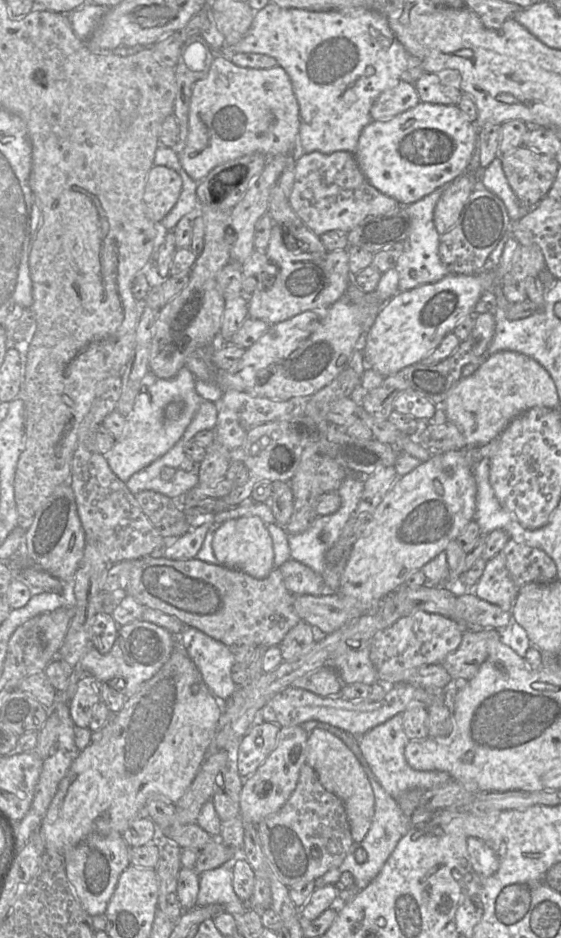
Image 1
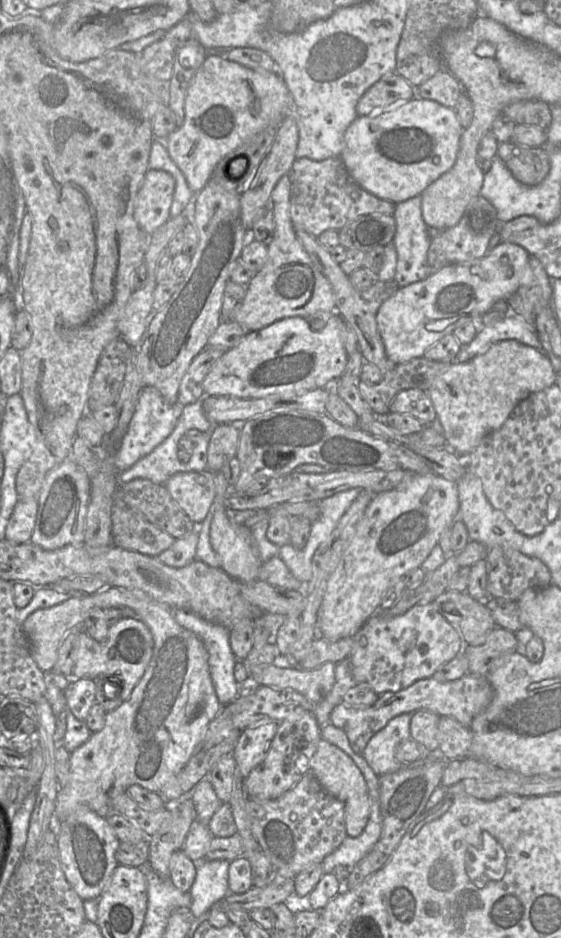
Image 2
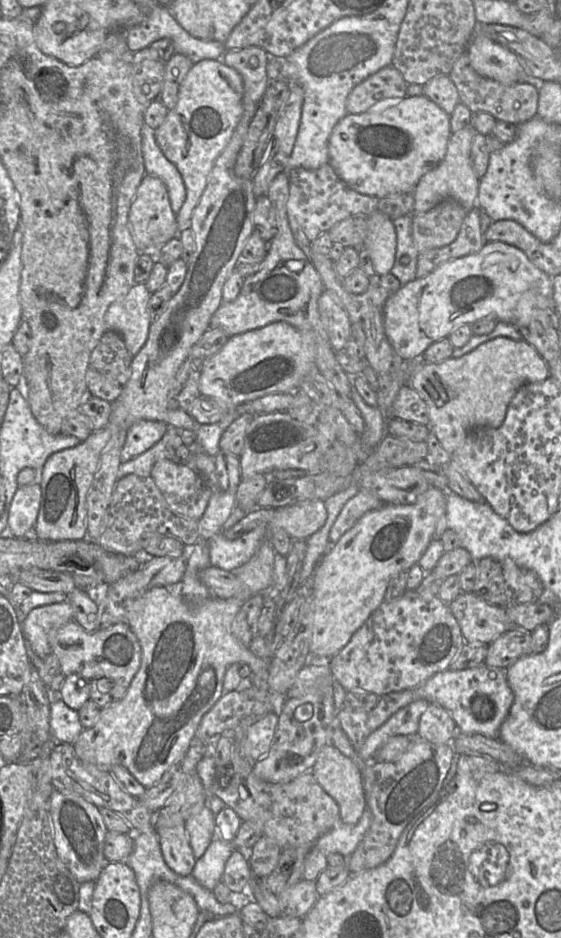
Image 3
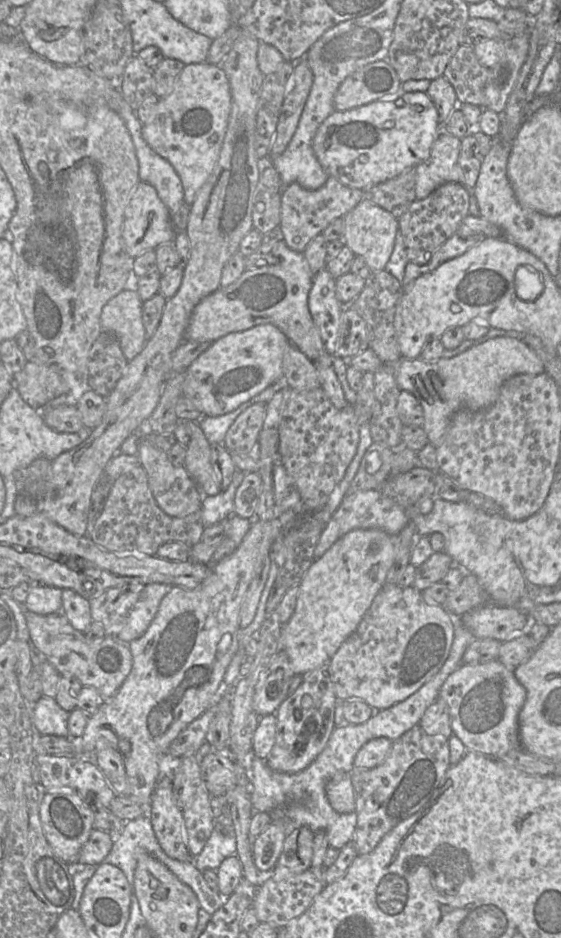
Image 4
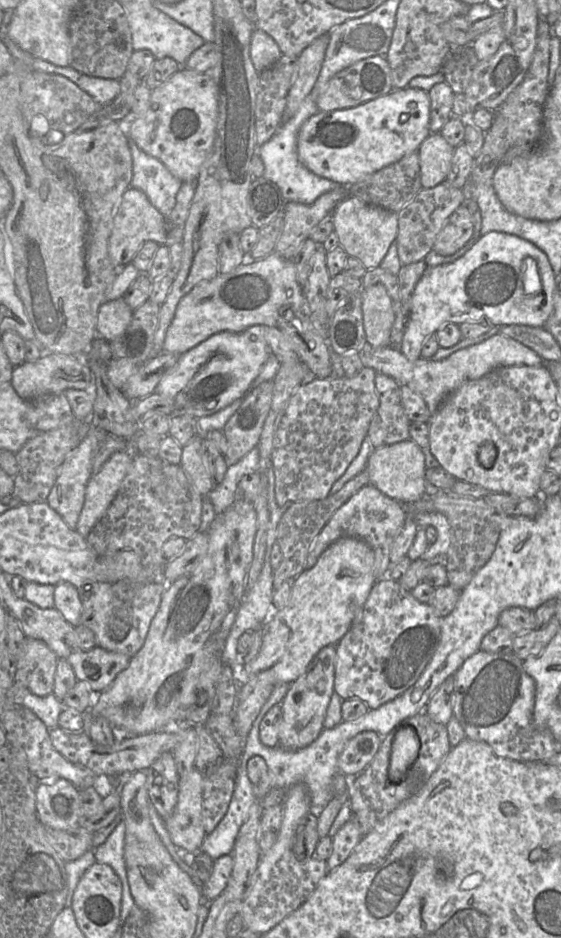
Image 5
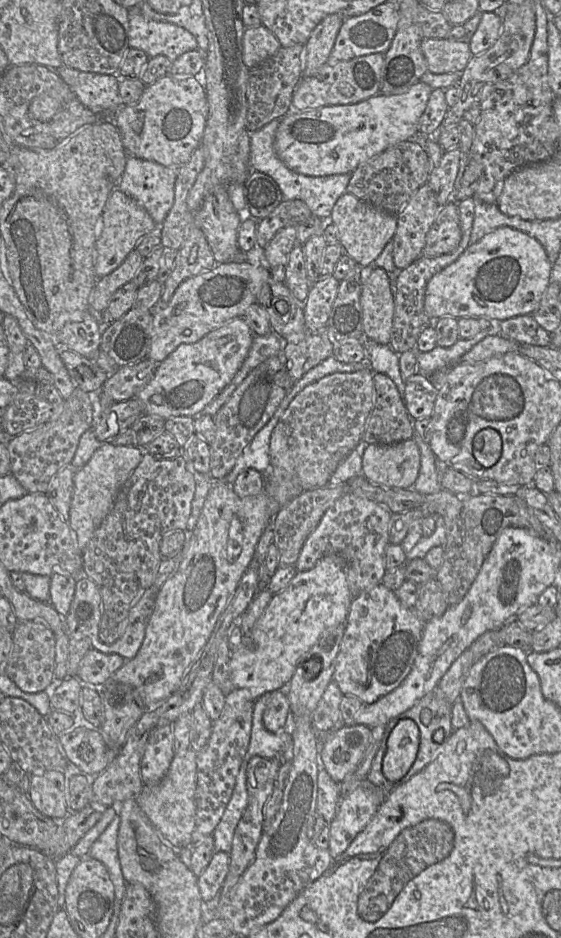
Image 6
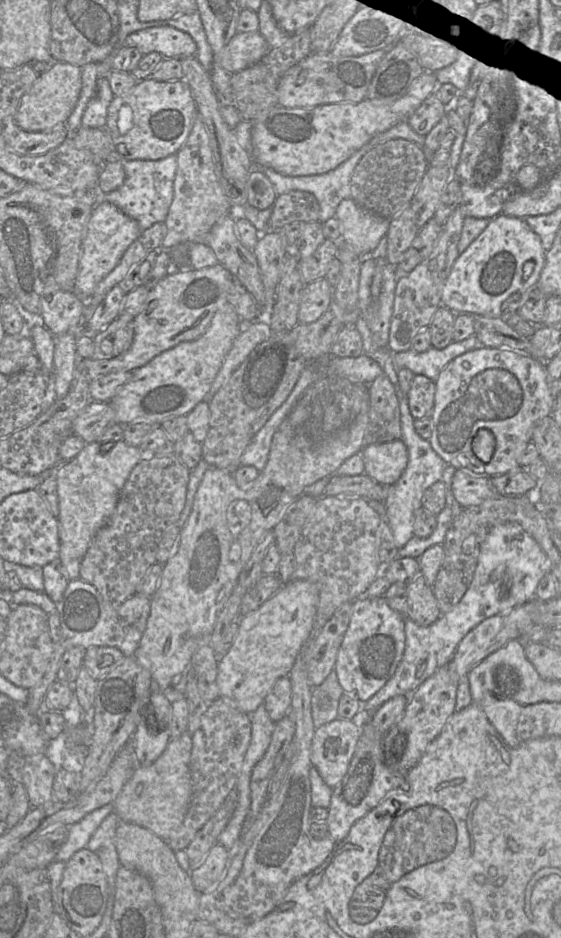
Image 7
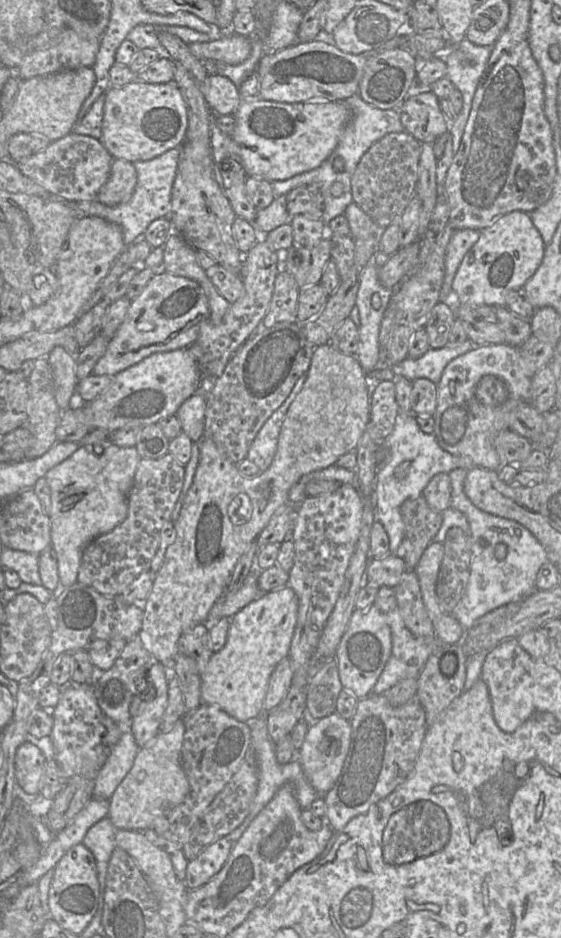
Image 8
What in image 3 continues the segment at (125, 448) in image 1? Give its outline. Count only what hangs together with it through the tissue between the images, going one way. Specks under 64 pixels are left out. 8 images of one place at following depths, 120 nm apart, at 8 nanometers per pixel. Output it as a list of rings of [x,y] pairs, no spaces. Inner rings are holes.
[[[136,421],[128,429],[120,454],[121,462],[127,462],[156,445],[166,433],[168,427],[167,424],[161,421]]]

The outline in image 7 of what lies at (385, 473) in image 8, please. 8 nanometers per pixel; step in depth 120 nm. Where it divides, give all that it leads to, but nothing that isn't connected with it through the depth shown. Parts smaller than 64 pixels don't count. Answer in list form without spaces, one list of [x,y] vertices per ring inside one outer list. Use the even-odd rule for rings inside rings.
[[[394,385],[394,389],[399,401],[401,415],[401,440],[408,449],[409,461],[398,481],[389,486],[384,506],[386,520],[393,534],[395,545],[400,549],[414,536],[414,511],[422,507],[424,492],[434,483],[441,481],[443,471],[448,464],[434,451],[429,440],[423,439],[415,430],[414,418],[410,412],[408,398],[402,392],[400,385]]]

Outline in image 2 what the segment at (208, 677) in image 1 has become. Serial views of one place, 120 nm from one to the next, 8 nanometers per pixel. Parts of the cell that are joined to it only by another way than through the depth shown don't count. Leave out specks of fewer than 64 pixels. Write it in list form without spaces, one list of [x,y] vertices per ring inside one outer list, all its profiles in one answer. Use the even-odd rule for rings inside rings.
[[[173,609],[173,614],[180,626],[193,632],[204,643],[217,698],[222,707],[230,704],[238,697],[234,676],[236,658],[230,646],[230,630],[184,609]]]

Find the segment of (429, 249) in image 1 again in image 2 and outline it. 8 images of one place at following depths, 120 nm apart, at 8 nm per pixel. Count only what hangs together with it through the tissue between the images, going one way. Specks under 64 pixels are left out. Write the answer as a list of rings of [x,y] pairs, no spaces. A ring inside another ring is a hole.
[[[421,195],[395,205],[393,217],[396,222],[396,232],[393,243],[397,252],[397,265],[394,280],[399,288],[402,288],[424,280],[430,275],[427,265],[427,253],[432,238],[429,235],[429,227],[425,224],[422,217]],[[406,263],[410,264],[408,269],[406,268]]]

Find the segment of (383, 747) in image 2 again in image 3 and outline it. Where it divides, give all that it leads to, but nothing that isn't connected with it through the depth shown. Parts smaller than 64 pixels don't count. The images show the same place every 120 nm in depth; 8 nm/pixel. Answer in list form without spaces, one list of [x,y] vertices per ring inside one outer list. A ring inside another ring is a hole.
[[[416,700],[393,714],[382,726],[372,732],[357,752],[366,762],[373,761],[375,752],[392,736],[413,736],[419,728],[419,719],[427,709],[426,700]]]

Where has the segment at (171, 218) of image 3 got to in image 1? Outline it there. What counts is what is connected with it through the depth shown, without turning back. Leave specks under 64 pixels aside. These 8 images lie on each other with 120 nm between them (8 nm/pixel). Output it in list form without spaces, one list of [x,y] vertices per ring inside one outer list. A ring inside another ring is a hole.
[[[153,166],[148,173],[143,195],[145,212],[156,224],[176,205],[182,191],[182,178],[166,166]]]

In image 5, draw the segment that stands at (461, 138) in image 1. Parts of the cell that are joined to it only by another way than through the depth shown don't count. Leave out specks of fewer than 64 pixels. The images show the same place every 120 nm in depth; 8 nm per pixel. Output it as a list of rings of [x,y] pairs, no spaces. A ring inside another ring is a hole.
[[[406,87],[404,89],[397,89],[392,90],[389,94],[380,96],[376,99],[367,101],[361,105],[358,105],[356,107],[351,107],[347,109],[339,109],[339,110],[333,110],[333,111],[318,111],[316,114],[308,118],[303,125],[301,126],[299,132],[298,132],[298,138],[297,138],[297,151],[298,151],[298,158],[300,162],[312,173],[329,179],[333,182],[338,183],[342,186],[349,186],[352,184],[355,184],[364,178],[366,178],[368,175],[392,164],[397,161],[399,161],[401,158],[403,158],[405,155],[410,154],[414,151],[418,151],[421,143],[430,135],[430,129],[429,129],[429,121],[430,121],[430,99],[428,96],[428,92],[424,91],[419,88],[411,88]],[[414,102],[416,103],[417,107],[415,109],[412,109],[409,107],[409,103]]]

